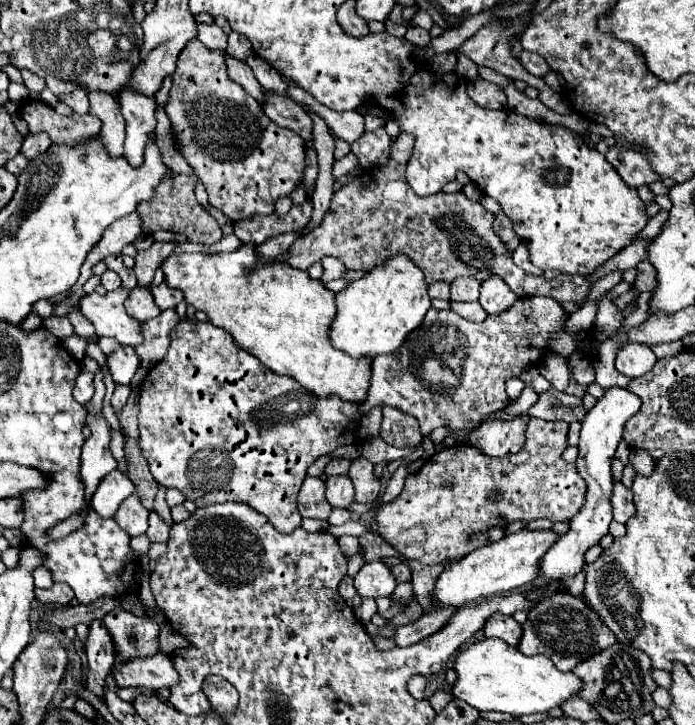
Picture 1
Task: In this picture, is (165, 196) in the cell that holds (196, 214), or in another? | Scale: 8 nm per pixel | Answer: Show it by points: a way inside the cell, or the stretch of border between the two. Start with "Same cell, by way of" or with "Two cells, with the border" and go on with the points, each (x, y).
Same cell, by way of (193, 217)

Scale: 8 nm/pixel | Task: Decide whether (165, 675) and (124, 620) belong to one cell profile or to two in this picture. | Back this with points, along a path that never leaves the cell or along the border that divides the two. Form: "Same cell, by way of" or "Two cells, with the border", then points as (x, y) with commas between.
Two cells, with the border (116, 665), (121, 665), (125, 662), (129, 662), (129, 660), (133, 658), (153, 657), (155, 654), (158, 654), (159, 652)

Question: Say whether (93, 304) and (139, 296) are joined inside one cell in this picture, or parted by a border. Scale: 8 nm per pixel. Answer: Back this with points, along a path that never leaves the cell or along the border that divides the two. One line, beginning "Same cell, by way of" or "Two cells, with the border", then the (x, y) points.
Two cells, with the border (129, 292), (124, 303), (126, 311), (130, 317), (134, 317), (134, 319), (142, 322)

